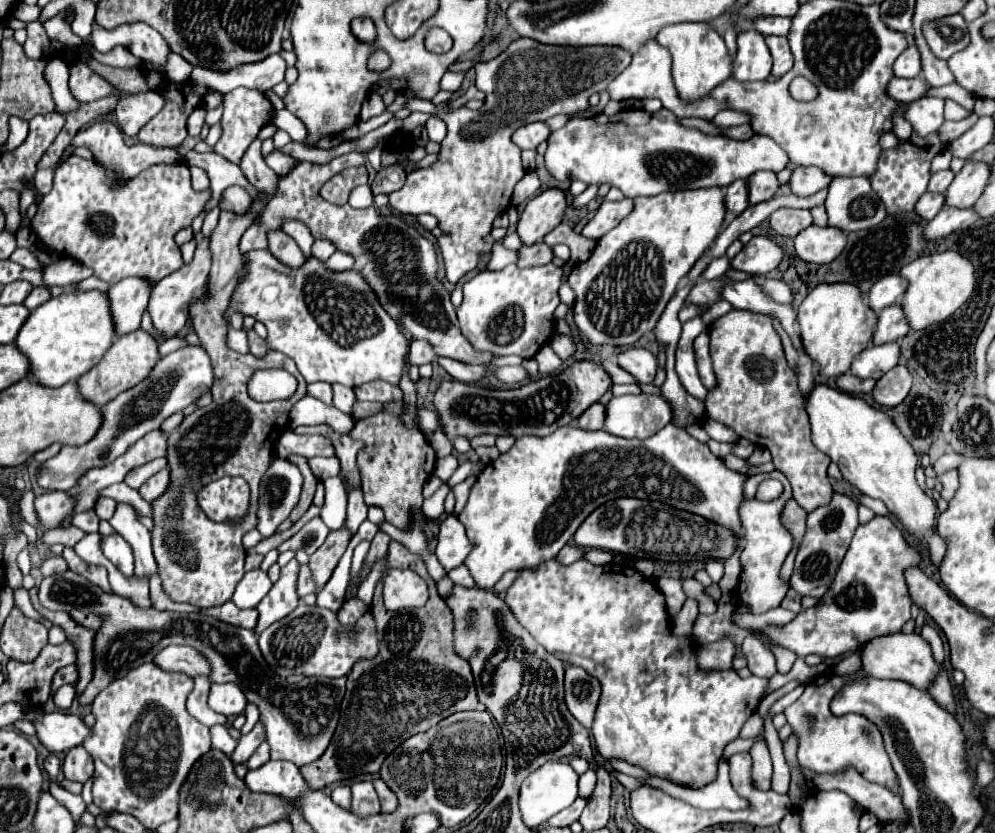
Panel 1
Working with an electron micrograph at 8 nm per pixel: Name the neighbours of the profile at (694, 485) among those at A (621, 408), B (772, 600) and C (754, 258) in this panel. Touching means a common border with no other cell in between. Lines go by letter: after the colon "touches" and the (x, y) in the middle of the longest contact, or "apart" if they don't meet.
A: touches (634, 437)
B: touches (744, 533)
C: apart

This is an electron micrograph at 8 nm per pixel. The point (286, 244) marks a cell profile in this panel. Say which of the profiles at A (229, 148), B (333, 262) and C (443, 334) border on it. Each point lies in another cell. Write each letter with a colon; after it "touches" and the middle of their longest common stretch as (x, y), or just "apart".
A: apart
B: apart
C: touches (268, 236)

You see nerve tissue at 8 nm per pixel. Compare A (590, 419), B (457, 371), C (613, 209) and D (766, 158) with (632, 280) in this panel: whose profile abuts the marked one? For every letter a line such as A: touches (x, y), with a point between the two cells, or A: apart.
A: apart
B: apart
C: touches (620, 223)
D: touches (679, 190)

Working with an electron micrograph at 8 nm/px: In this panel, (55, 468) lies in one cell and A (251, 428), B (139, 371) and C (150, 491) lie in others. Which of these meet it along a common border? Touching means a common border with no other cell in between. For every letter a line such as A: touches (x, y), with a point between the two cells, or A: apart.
A: touches (210, 364)
B: touches (134, 385)
C: apart

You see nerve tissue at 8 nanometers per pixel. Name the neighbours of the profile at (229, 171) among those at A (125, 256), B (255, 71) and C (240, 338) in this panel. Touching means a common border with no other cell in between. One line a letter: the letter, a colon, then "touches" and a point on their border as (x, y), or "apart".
A: touches (203, 208)
B: apart
C: apart

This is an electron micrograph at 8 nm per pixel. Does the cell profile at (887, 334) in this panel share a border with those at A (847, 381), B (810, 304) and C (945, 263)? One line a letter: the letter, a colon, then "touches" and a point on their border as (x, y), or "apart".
A: apart
B: touches (874, 329)
C: touches (905, 315)

